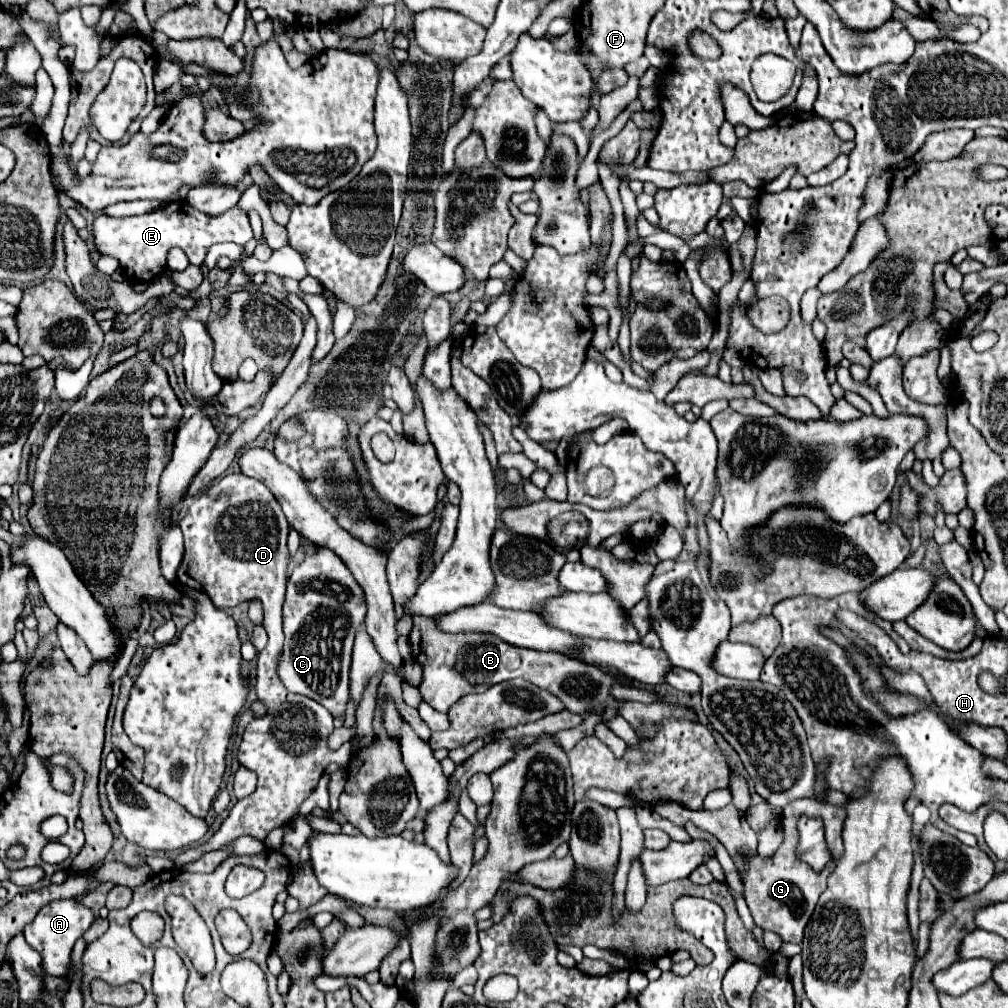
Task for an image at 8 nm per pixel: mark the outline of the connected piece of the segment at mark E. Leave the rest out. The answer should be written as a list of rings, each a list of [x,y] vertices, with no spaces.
[[[178,200],[142,216],[110,218],[106,214],[98,214],[92,224],[92,238],[94,248],[100,254],[112,256],[120,262],[120,270],[126,274],[126,278],[136,282],[152,282],[166,268],[166,254],[170,248],[182,248],[188,254],[190,264],[198,266],[204,262],[212,244],[246,244],[252,238],[252,228],[248,226],[248,216],[238,208],[230,208],[220,216],[208,216],[192,208],[186,200]]]

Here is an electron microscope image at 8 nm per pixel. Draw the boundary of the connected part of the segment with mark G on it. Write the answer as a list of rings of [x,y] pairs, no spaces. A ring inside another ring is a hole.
[[[800,798],[800,800],[790,802],[790,806],[784,808],[784,812],[782,812],[784,842],[780,844],[778,852],[770,858],[752,858],[748,874],[742,876],[742,880],[744,880],[744,898],[746,898],[746,904],[752,912],[752,916],[754,916],[756,926],[776,932],[784,942],[794,942],[794,944],[802,942],[804,926],[810,920],[820,894],[826,890],[828,876],[834,872],[838,860],[844,854],[844,842],[842,842],[844,820],[846,820],[846,810],[826,806],[826,804],[818,802],[816,798]],[[800,816],[820,818],[824,822],[826,846],[832,854],[832,860],[820,872],[814,872],[806,862],[802,862],[798,858],[798,852],[796,852],[798,828],[796,828],[796,824],[798,824]]]

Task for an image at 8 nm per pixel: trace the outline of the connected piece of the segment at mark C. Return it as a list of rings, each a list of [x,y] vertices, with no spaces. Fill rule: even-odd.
[[[318,550],[308,554],[306,560],[294,568],[292,576],[288,578],[286,602],[284,602],[284,652],[280,658],[278,674],[284,686],[290,692],[306,694],[314,698],[324,708],[330,710],[336,718],[346,718],[346,702],[348,702],[348,672],[350,672],[350,656],[354,644],[354,628],[362,626],[366,618],[366,596],[362,586],[350,574],[350,568],[342,562],[338,554],[332,550]]]

